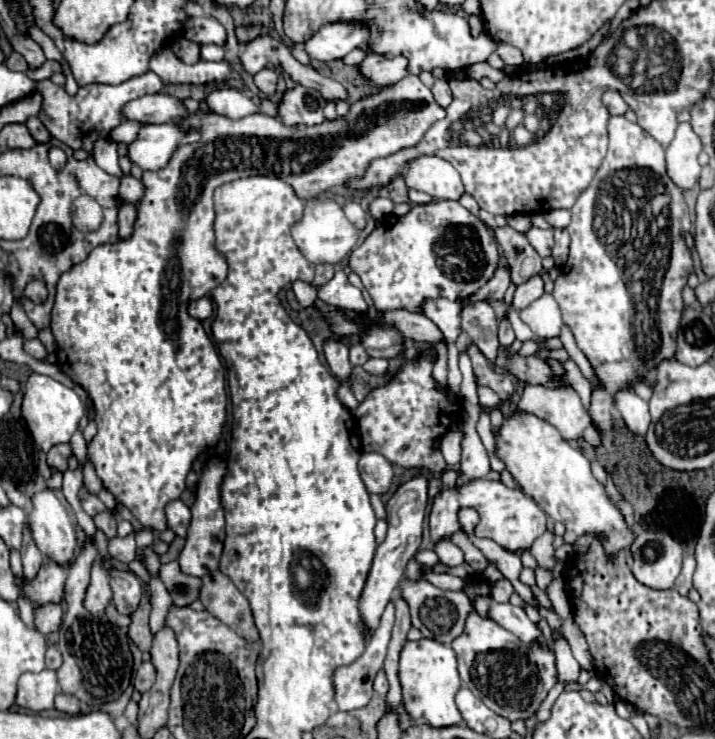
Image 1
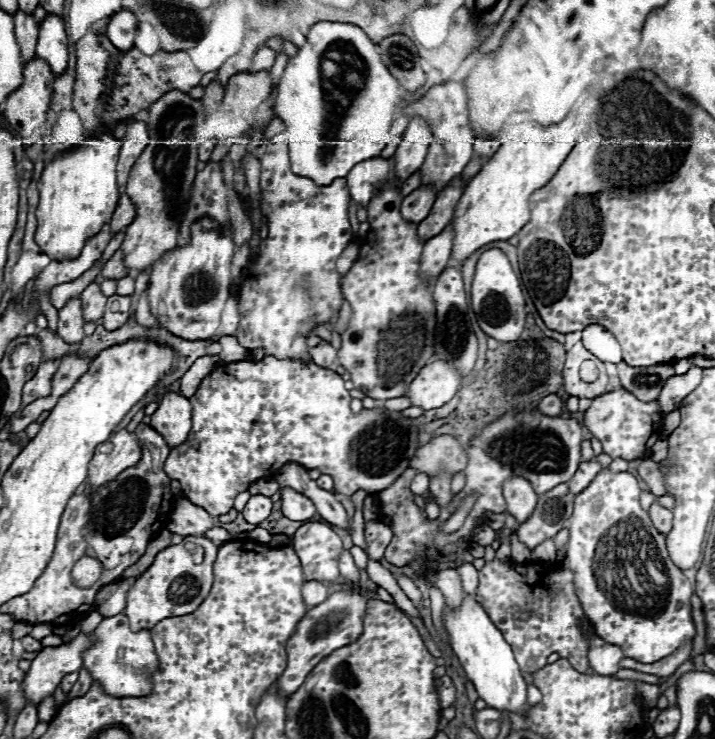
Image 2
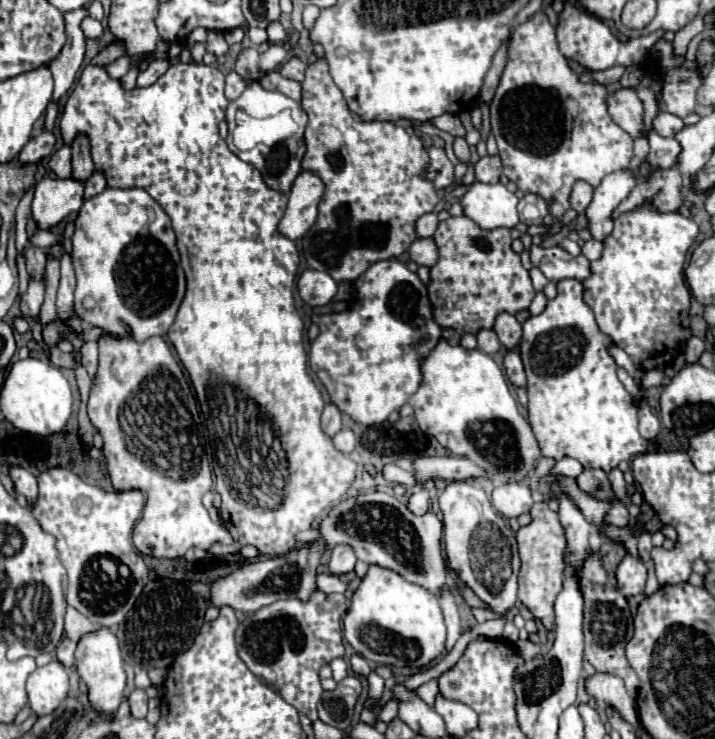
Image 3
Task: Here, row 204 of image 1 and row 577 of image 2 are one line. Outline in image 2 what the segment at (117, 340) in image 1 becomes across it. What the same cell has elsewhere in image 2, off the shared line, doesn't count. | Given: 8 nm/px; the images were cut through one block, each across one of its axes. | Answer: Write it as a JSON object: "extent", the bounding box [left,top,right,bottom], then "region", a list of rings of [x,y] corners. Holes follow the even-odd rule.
{"extent":[124,536,218,630],"region":[[[187,536],[182,544],[168,546],[166,550],[158,552],[152,568],[148,568],[146,574],[140,574],[128,592],[124,614],[130,618],[130,628],[132,630],[154,628],[164,618],[174,618],[174,616],[184,616],[194,612],[212,588],[212,564],[216,560],[216,552],[218,552],[218,546],[203,536]],[[189,542],[202,548],[204,558],[200,564],[196,564],[192,560],[192,554],[186,550],[186,543]]]}

